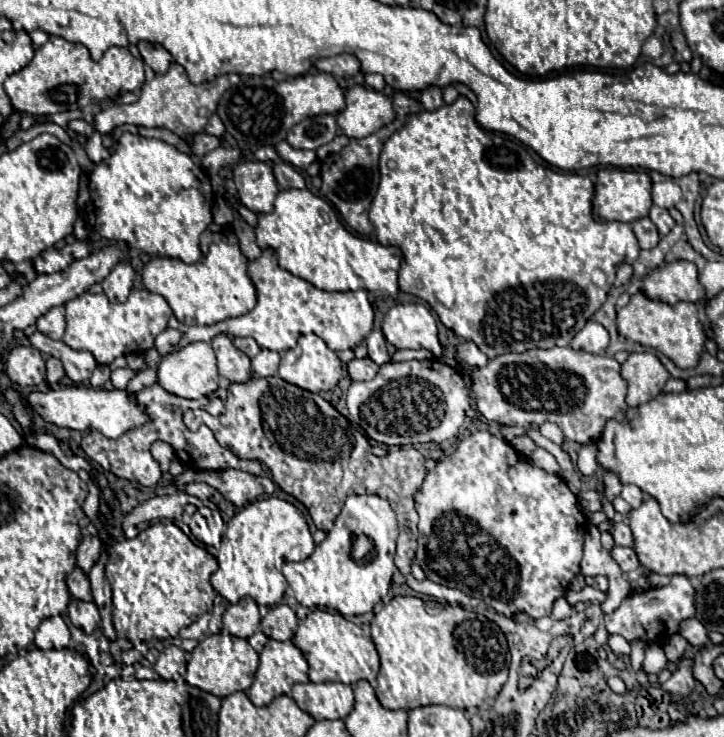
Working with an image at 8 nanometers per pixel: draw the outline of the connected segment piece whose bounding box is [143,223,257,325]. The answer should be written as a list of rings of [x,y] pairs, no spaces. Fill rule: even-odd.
[[[211,223],[203,233],[203,241],[211,241],[211,245],[197,263],[187,265],[171,257],[157,257],[143,267],[145,289],[163,295],[175,317],[185,325],[215,325],[229,317],[241,317],[257,305],[257,291],[247,273],[249,261],[241,253],[233,229]]]

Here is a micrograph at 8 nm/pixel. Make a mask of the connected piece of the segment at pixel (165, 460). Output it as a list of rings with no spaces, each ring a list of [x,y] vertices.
[[[155,441],[155,443],[151,445],[151,455],[153,455],[153,459],[161,465],[161,471],[163,471],[163,473],[169,473],[169,463],[171,463],[171,459],[175,457],[175,449],[173,449],[169,443]]]

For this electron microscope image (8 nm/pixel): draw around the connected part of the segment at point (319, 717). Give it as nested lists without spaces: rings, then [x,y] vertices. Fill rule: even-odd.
[[[301,683],[293,687],[291,697],[315,721],[345,719],[353,711],[353,689],[343,683]]]

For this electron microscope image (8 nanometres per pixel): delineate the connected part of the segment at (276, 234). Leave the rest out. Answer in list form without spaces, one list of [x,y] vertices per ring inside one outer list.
[[[283,189],[277,193],[271,213],[259,213],[255,225],[257,245],[273,249],[279,267],[313,283],[323,291],[381,291],[383,297],[397,299],[397,271],[401,253],[395,247],[383,247],[351,235],[339,221],[337,211],[309,189]]]

